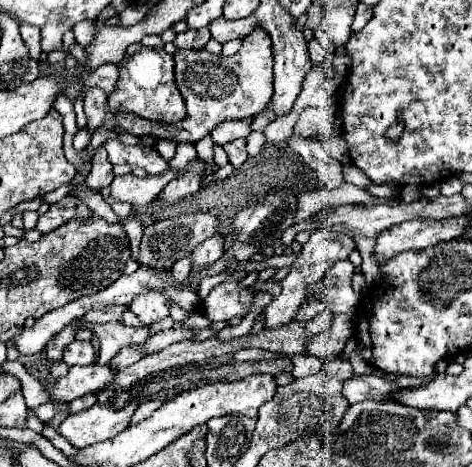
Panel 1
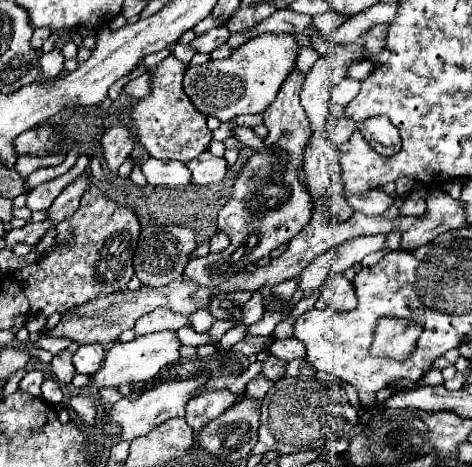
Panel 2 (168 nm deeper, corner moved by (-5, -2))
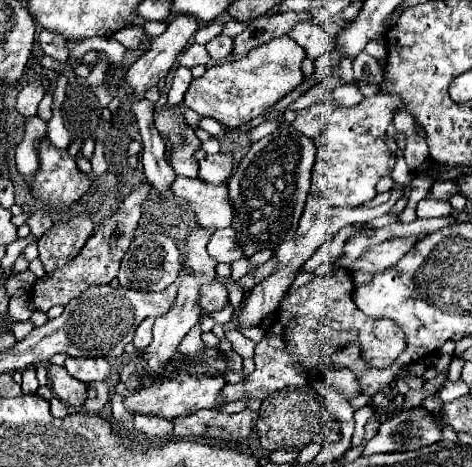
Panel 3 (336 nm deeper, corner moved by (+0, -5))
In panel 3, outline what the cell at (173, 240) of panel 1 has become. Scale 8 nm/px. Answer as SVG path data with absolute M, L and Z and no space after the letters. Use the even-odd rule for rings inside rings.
M141 234L137 236L127 254L121 260L119 268L119 286L139 292L163 292L169 284L173 284L179 278L181 272L181 254L177 250L175 240L171 240L165 234Z

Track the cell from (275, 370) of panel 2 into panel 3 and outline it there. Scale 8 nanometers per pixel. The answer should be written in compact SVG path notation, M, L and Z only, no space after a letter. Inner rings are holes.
M335 270L327 276L315 276L309 284L305 284L297 290L289 290L281 302L281 306L275 314L275 320L269 326L267 334L255 346L253 374L249 374L239 384L227 384L223 388L223 396L227 396L227 402L265 400L269 394L273 394L277 390L311 386L317 378L319 378L319 382L323 382L325 388L343 394L345 400L359 396L359 380L355 380L355 374L347 372L347 368L335 368L335 370L331 368L331 360L327 360L327 356L331 356L331 348L343 348L343 344L349 344L349 340L359 340L363 346L363 360L365 362L369 362L373 366L389 366L405 350L405 336L395 322L389 319L373 320L373 318L365 316L363 312L359 312L359 308L355 308L355 302L353 302L353 288L355 288L355 284L353 284L351 272Z

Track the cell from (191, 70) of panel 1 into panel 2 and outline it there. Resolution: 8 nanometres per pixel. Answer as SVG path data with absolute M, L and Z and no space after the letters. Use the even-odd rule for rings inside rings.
M264 33L252 41L238 47L232 57L222 61L208 61L204 65L190 65L184 73L184 89L192 99L192 105L220 121L230 121L236 115L246 113L264 113L268 105L276 99L284 77L292 71L298 55L298 43L292 35ZM226 105L226 107L214 107Z

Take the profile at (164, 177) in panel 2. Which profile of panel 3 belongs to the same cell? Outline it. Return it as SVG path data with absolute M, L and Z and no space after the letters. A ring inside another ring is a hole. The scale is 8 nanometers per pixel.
M177 176L171 192L187 200L197 216L197 224L203 228L227 228L233 224L235 208L227 198L227 186L213 186L199 178Z

